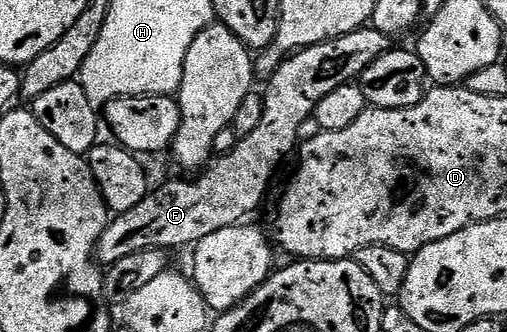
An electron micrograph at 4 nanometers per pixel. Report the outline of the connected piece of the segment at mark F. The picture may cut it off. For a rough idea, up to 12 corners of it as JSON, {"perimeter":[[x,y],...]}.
{"perimeter":[[372,26],[296,49],[263,88],[263,118],[194,180],[114,215],[108,266],[185,248],[265,200],[317,101],[391,38]]}

